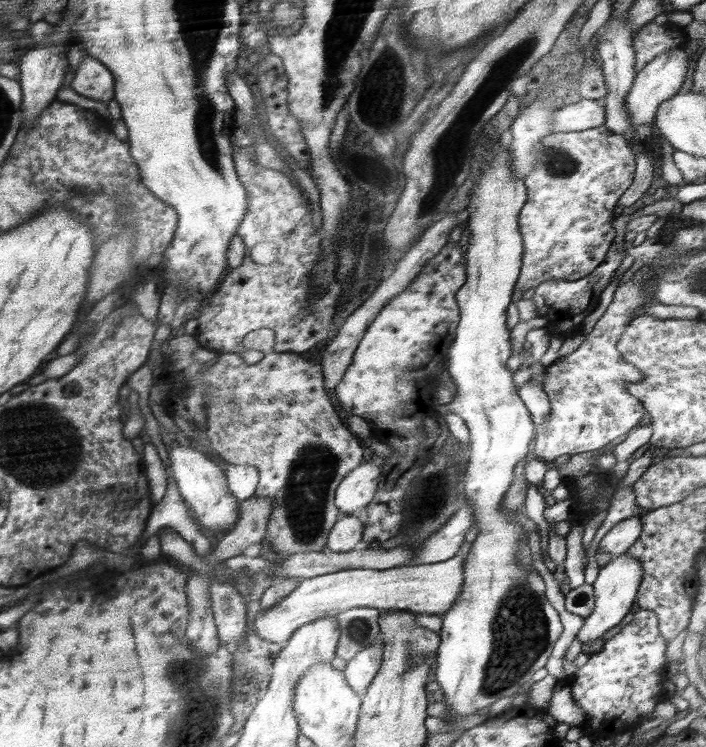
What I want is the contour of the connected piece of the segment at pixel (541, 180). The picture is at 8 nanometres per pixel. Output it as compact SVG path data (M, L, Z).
M605 124L588 130L552 133L540 141L536 166L524 178L528 200L519 216L524 254L514 293L523 294L550 279L568 281L584 278L600 265L612 240L616 238L616 230L611 225L611 220L615 218L614 210L624 191L632 185L635 170L636 156L632 146L628 146L624 136L608 130Z

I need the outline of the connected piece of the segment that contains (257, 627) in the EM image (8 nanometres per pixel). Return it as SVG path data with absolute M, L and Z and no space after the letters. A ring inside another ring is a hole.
M454 555L449 560L435 564L404 565L387 570L349 569L301 579L299 585L288 596L259 613L252 628L262 640L283 645L300 626L320 617L338 615L352 608L399 609L414 614L436 614L442 617L456 601L462 589L465 559L465 555Z

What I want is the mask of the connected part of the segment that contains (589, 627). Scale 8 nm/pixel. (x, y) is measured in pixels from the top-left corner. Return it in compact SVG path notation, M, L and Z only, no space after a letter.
M628 552L612 558L606 566L602 567L593 583L595 607L585 618L584 624L579 630L576 639L582 641L583 644L589 640L596 640L596 638L604 636L607 630L614 628L630 610L633 610L643 574L644 571L642 570L641 563L636 557L628 555Z

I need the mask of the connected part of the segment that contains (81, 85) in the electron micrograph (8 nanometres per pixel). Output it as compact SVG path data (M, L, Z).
M88 56L74 73L70 86L78 94L98 100L108 106L110 100L114 98L115 80L104 63Z

